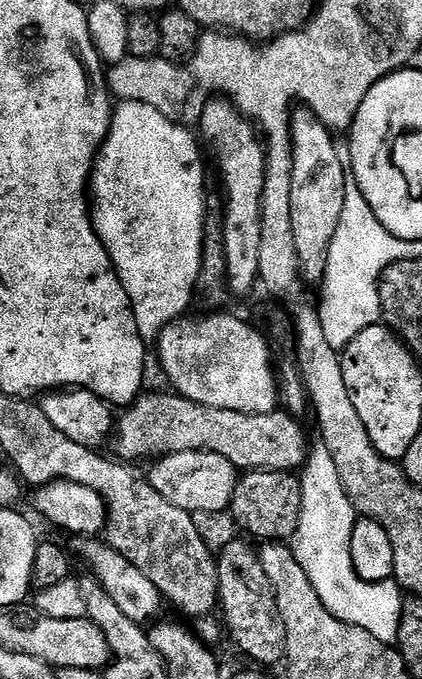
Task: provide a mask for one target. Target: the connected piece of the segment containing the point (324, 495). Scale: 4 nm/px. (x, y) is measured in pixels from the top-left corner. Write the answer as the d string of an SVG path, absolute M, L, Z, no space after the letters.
M322 446L313 449L312 459L305 463L300 474L300 481L302 506L299 510L299 527L290 538L293 563L300 565L304 570L307 580L332 616L348 625L366 630L368 634L372 634L383 644L395 645L398 626L401 622L401 610L404 608L403 591L393 579L372 583L358 578L353 568L353 560L350 558L350 535L353 534L353 526L358 517L356 511L353 510L353 504L341 488L337 466L334 465L334 460L330 457L328 450Z

